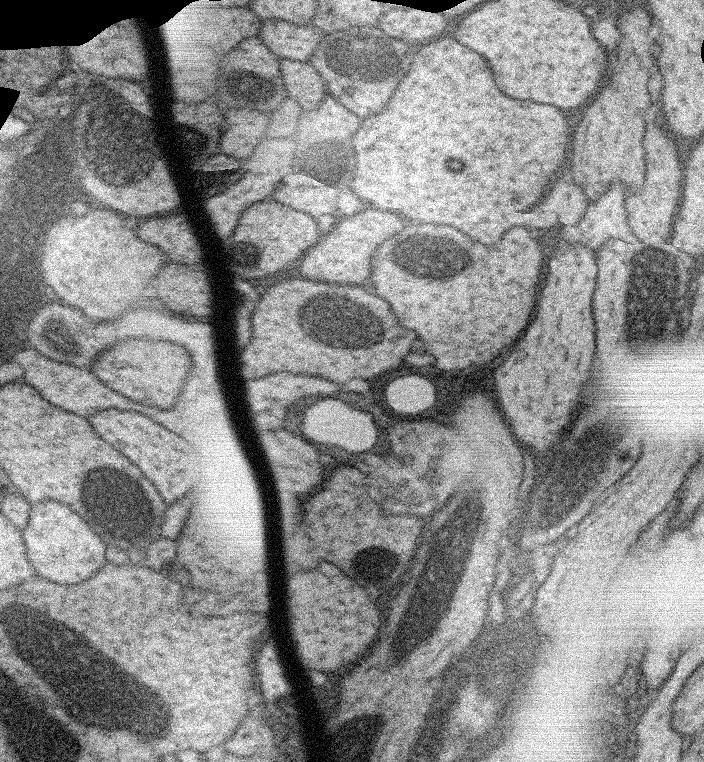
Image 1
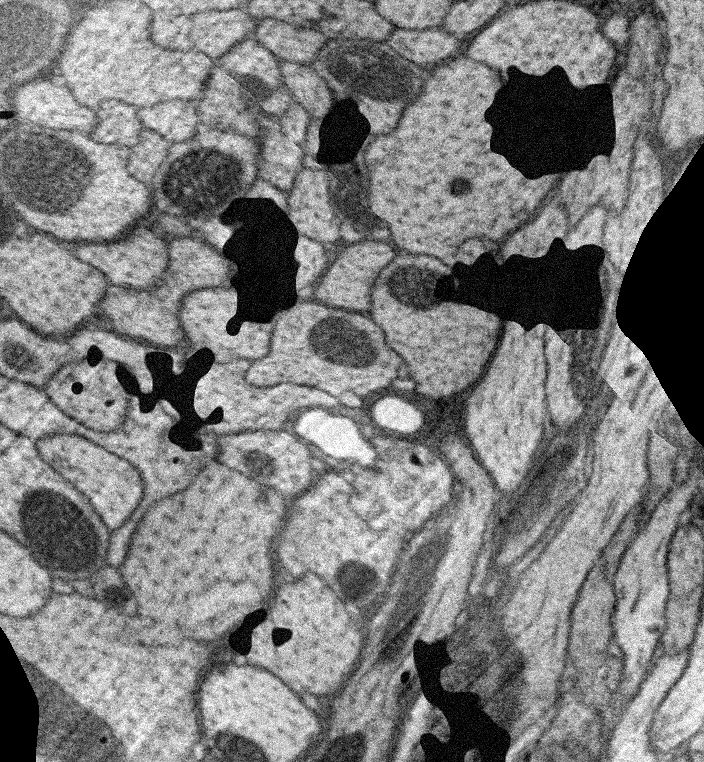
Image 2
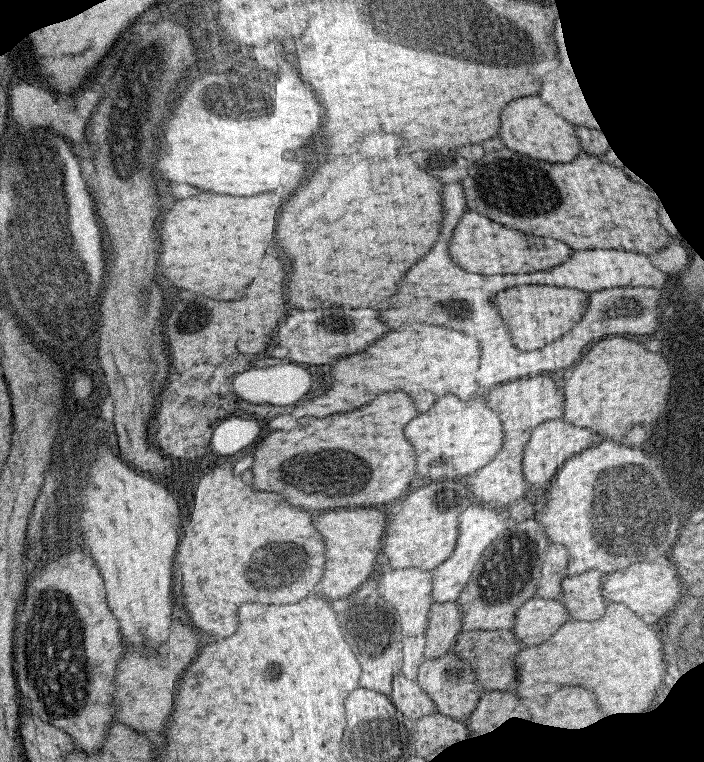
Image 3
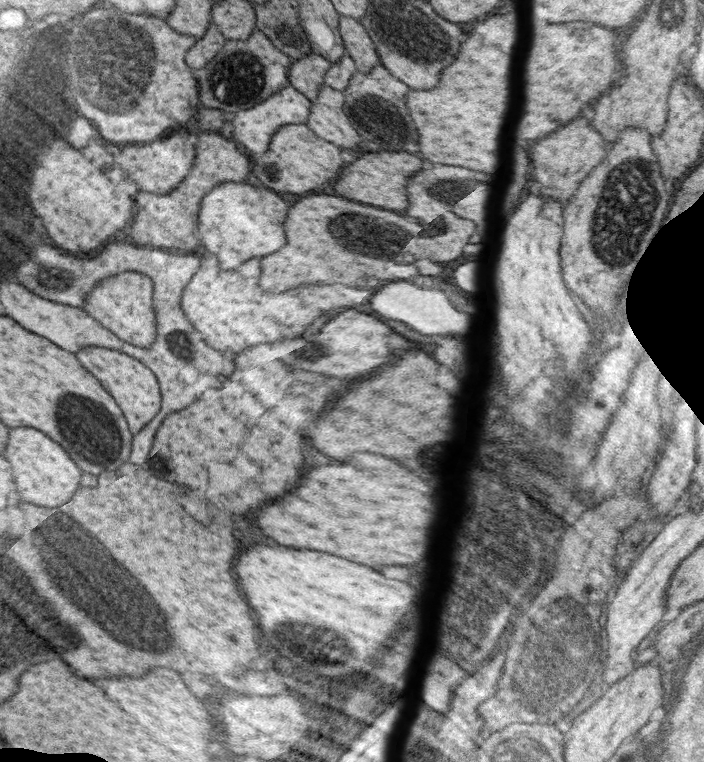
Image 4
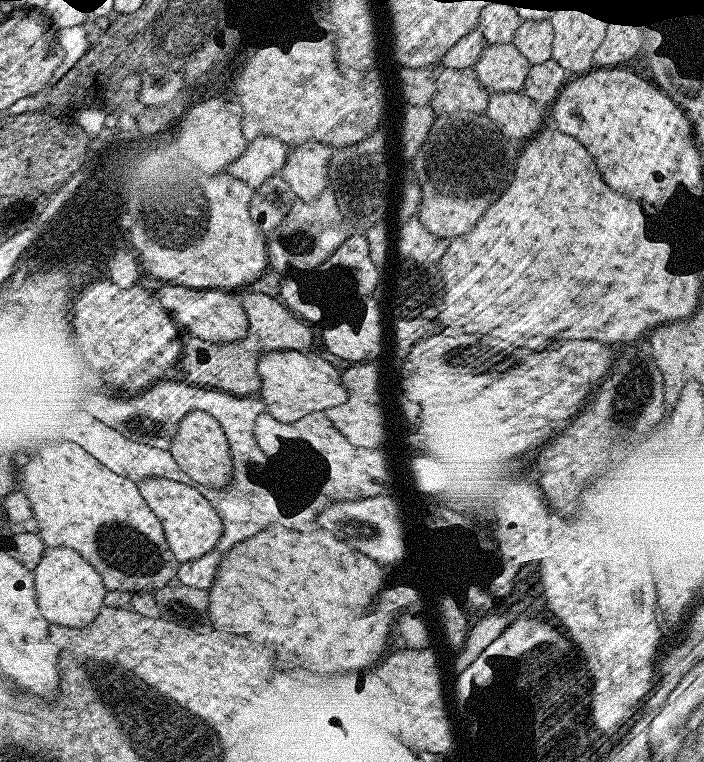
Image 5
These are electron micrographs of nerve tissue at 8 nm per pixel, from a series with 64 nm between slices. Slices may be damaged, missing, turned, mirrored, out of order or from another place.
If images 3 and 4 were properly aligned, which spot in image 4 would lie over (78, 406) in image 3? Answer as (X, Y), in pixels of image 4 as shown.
(510, 416)

